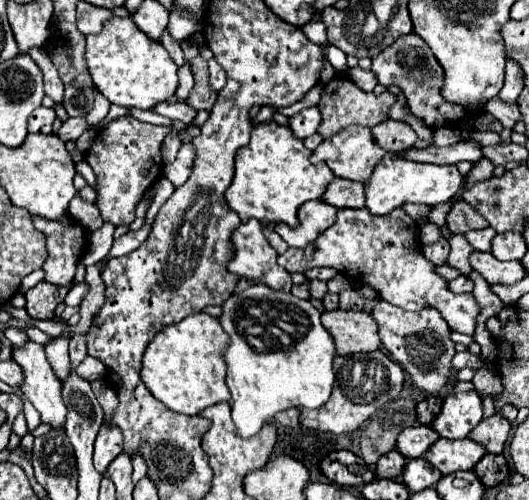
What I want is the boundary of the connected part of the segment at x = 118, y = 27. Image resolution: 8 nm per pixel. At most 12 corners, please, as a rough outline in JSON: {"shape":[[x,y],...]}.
{"shape":[[131,18],[87,36],[111,104],[149,110],[179,86],[177,64]]}

